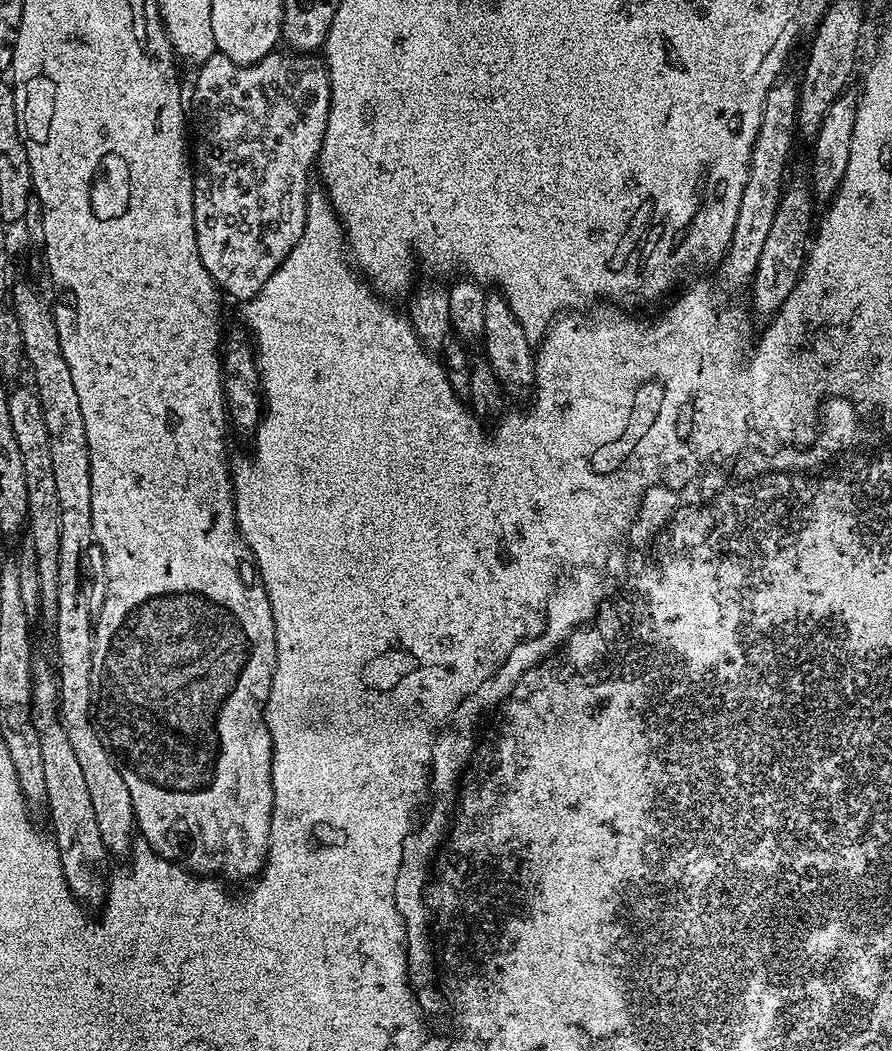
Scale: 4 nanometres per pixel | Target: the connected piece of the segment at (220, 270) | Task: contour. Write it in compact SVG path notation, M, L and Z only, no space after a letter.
M277 50L257 64L239 64L222 53L215 52L210 58L195 69L196 85L192 88L192 104L190 100L190 124L196 127L194 132L194 234L198 238L198 258L202 258L202 266L206 266L206 274L214 278L216 287L225 297L233 296L239 302L247 302L256 297L258 290L266 286L270 274L280 268L281 262L298 246L298 238L302 238L302 230L306 230L306 206L308 205L308 171L313 171L320 155L322 138L326 134L326 122L330 114L332 99L330 98L330 78L328 67L316 54L297 54L291 50Z

